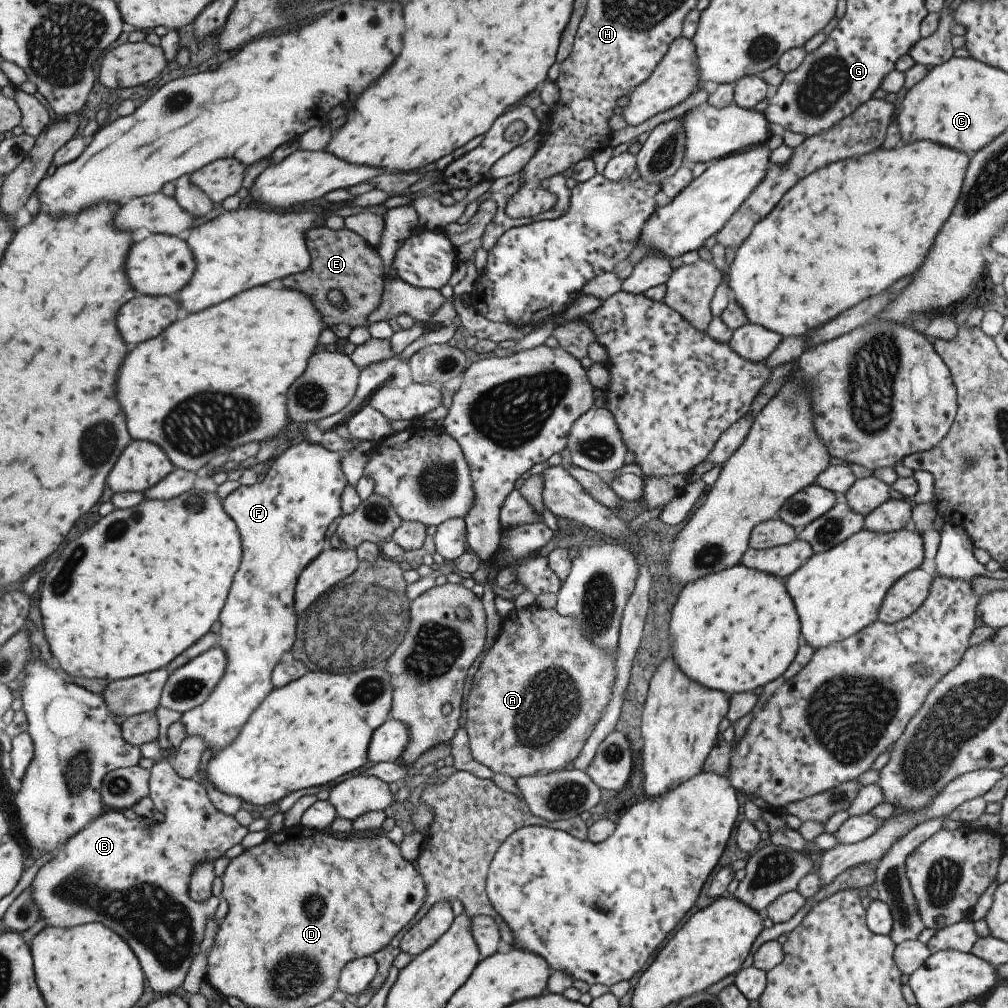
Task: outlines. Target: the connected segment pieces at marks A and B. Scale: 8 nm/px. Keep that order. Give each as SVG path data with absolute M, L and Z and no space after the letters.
M536 604L510 611L509 615L503 618L500 623L499 634L497 634L494 643L484 654L484 658L481 660L475 672L469 698L467 698L467 704L465 704L467 721L465 722L464 730L468 737L471 757L478 764L485 766L493 773L506 774L515 780L526 775L561 771L569 762L572 762L579 755L584 741L593 731L595 724L599 721L601 714L609 703L612 687L616 678L614 670L615 654L599 649L594 645L592 640L588 638L591 638L591 636L585 636L580 631L580 624L577 619L569 616L560 616L554 609L541 609Z
M156 740L144 743L140 748L140 756L146 757L155 764L148 770L148 798L152 801L154 809L157 812L163 814L163 822L155 823L152 820L127 820L125 816L118 811L104 810L104 812L96 817L91 823L85 826L82 830L79 830L74 836L71 836L65 843L59 848L59 852L49 860L44 866L39 868L32 886L32 898L34 904L37 906L40 918L46 923L44 926L51 927L75 927L76 925L83 925L86 923L100 923L107 926L110 930L113 930L126 944L130 947L135 958L141 966L144 978L147 978L147 984L151 987L153 992L157 994L169 995L177 992L178 987L182 987L185 976L194 962L195 956L198 956L199 948L204 938L204 931L206 923L213 918L215 914L215 908L217 908L218 898L207 898L205 901L193 901L188 896L188 881L190 880L191 872L193 868L200 861L215 860L223 857L226 850L229 850L232 846L240 844L242 838L248 833L247 827L241 827L235 821L232 816L227 816L219 810L216 810L209 801L207 794L204 790L204 786L197 782L196 778L183 779L180 778L169 764L169 758L162 756L162 749L159 748L159 744Z

